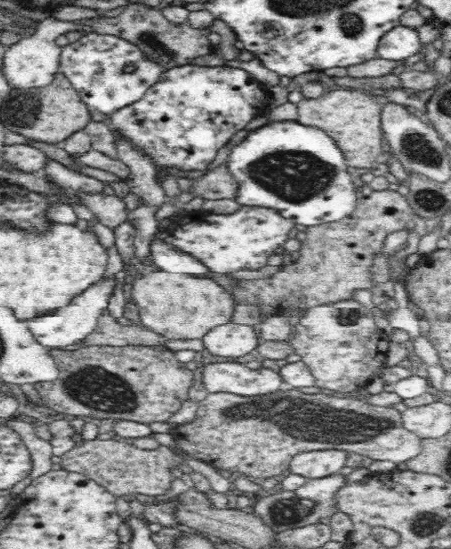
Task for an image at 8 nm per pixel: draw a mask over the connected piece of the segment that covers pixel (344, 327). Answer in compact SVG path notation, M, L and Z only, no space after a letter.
M353 297L336 301L336 303L308 307L299 323L295 325L290 340L295 353L301 355L301 360L314 374L315 385L332 392L336 391L339 395L359 390L369 380L376 377L378 370L386 360L385 353L389 342L387 335L380 329L376 329L371 308L358 303Z

